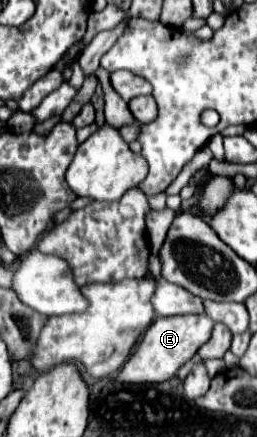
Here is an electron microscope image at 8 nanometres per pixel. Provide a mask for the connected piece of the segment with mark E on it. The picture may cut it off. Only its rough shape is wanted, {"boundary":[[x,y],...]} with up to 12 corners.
{"boundary":[[201,315],[155,319],[117,381],[169,381],[213,333]]}

